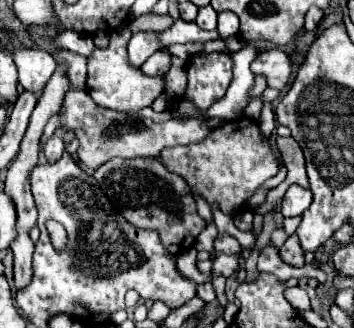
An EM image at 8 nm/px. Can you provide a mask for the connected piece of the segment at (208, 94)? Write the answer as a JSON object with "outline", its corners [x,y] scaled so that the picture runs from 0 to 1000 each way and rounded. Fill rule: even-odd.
{"outline":[[[644,159],[565,165],[537,183],[525,220],[525,299],[565,335],[582,335],[633,299],[633,262],[655,250],[655,177]]]}

